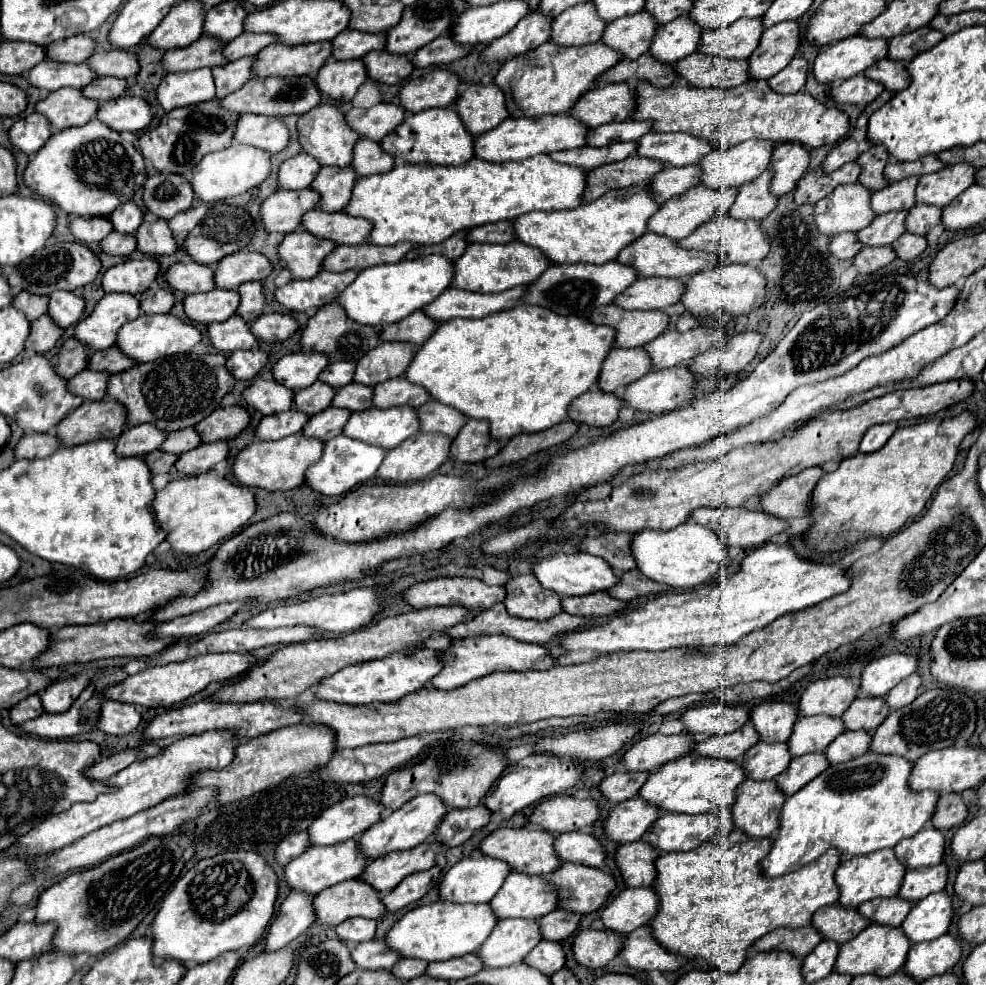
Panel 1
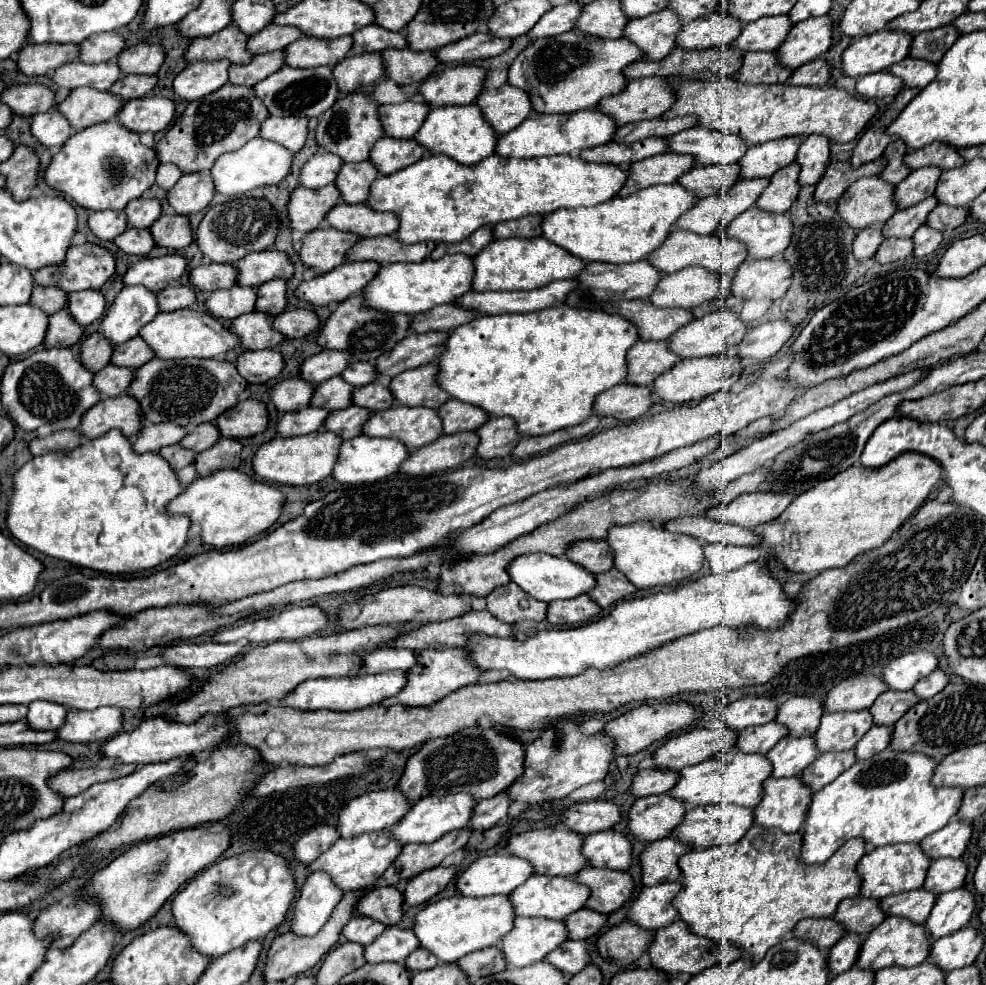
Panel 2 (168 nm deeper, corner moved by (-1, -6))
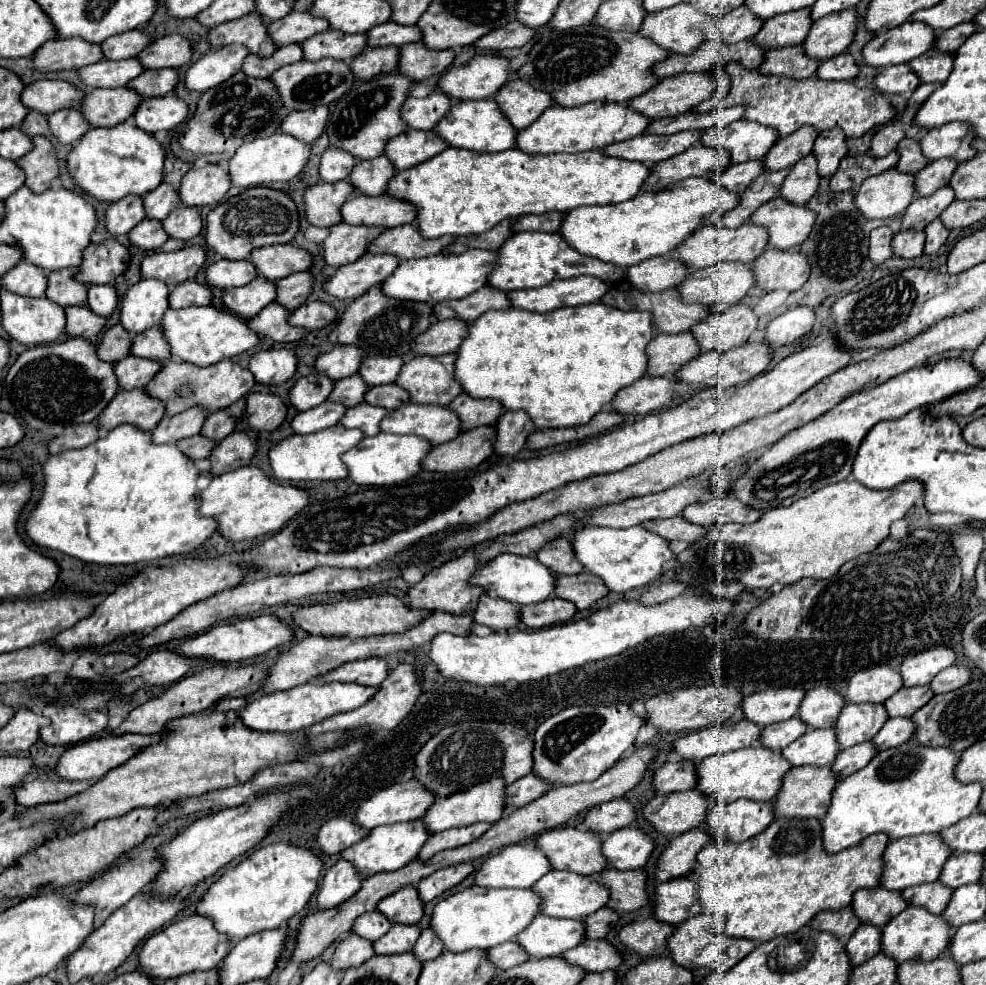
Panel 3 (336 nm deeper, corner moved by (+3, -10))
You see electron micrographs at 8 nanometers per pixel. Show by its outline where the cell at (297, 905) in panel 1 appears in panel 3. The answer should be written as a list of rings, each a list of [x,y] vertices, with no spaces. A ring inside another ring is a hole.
[[[338,860],[320,880],[320,888],[316,892],[318,908],[320,910],[334,908],[334,906],[346,902],[362,888],[364,880],[366,880],[366,876],[360,876],[360,872],[356,872],[354,864],[348,864],[348,860]]]

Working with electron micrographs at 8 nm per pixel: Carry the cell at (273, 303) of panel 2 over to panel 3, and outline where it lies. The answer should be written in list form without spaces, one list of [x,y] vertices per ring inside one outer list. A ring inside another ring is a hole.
[[[310,270],[286,276],[286,278],[278,280],[276,302],[286,306],[288,310],[294,310],[294,308],[298,308],[306,302],[308,294],[312,292],[312,284],[314,284],[314,276],[312,276]]]

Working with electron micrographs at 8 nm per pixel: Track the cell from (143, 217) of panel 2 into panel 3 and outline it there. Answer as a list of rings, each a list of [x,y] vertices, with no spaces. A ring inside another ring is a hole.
[[[162,182],[156,190],[152,190],[144,196],[144,208],[146,208],[148,218],[164,220],[176,204],[180,204],[178,190],[166,182]]]

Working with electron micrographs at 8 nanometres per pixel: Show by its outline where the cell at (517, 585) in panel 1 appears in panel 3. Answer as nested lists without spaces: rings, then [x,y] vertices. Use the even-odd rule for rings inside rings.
[[[482,594],[476,606],[476,612],[472,614],[476,624],[484,624],[492,630],[508,630],[520,622],[520,612],[514,604]]]

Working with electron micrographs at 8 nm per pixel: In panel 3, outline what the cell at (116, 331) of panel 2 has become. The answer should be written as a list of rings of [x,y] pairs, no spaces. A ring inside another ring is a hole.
[[[140,280],[134,284],[120,304],[120,322],[130,334],[140,334],[158,326],[168,310],[170,288],[162,280]]]

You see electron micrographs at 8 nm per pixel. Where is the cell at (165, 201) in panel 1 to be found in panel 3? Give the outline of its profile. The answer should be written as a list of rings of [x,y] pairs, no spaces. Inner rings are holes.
[[[202,164],[182,178],[180,198],[184,206],[214,206],[230,190],[228,170],[224,164]]]

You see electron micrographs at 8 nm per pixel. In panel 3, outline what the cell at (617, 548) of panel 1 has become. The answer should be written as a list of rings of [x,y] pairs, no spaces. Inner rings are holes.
[[[556,538],[544,544],[544,548],[540,548],[534,556],[554,574],[580,574],[584,570],[582,564],[576,560],[568,538]]]

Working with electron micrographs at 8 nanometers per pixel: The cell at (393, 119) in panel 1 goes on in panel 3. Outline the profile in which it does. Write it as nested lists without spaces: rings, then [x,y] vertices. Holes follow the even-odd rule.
[[[442,90],[426,98],[408,98],[402,106],[402,118],[414,130],[432,130],[452,106],[452,98]]]

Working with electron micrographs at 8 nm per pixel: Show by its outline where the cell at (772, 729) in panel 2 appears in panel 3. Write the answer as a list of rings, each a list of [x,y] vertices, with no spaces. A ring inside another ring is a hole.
[[[794,716],[794,718],[788,718],[784,722],[776,722],[776,724],[766,726],[762,730],[760,744],[764,748],[770,748],[770,750],[782,750],[788,744],[792,744],[794,740],[798,740],[806,730],[808,730],[806,724]]]

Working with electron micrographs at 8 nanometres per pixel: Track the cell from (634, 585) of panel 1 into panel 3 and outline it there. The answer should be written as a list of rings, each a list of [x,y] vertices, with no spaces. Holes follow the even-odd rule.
[[[580,572],[574,576],[556,576],[554,596],[570,600],[578,610],[590,608],[596,600],[604,598],[610,590],[602,584],[600,578]]]

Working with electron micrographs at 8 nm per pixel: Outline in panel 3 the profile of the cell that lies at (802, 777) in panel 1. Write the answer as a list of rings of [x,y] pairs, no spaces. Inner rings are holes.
[[[864,742],[858,746],[852,746],[848,750],[842,750],[838,754],[838,758],[832,764],[832,770],[842,778],[842,776],[850,776],[852,772],[858,772],[860,768],[864,768],[864,764],[868,764],[868,760],[872,760],[872,756],[876,756],[878,750],[872,748],[872,742]]]

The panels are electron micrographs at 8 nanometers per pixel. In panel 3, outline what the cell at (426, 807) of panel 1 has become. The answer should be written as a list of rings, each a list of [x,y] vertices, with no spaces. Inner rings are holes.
[[[494,778],[494,780],[488,780],[488,782],[480,782],[480,784],[474,784],[472,788],[464,790],[464,792],[456,792],[456,794],[450,794],[446,798],[440,798],[436,800],[430,810],[422,816],[428,832],[436,834],[436,832],[442,832],[442,830],[448,830],[448,828],[460,828],[460,826],[466,826],[466,824],[476,824],[476,822],[498,822],[506,810],[506,784],[504,780],[500,778]]]

